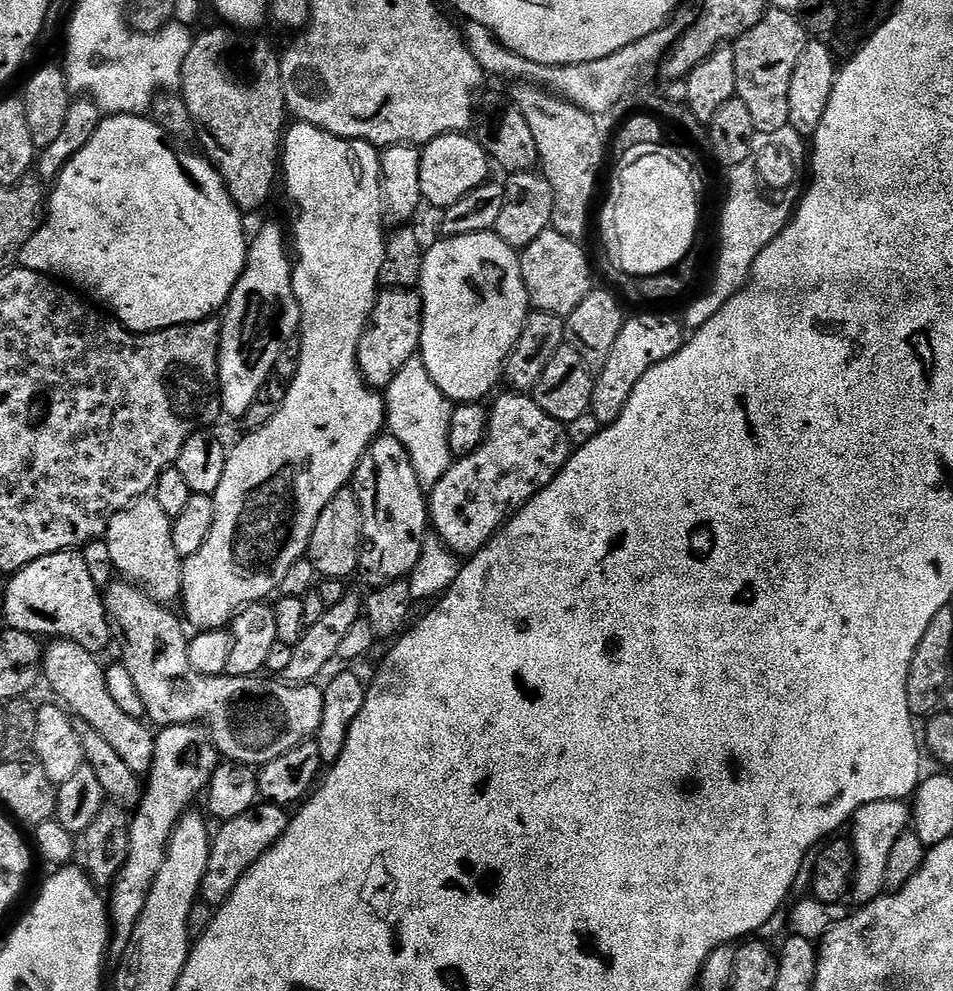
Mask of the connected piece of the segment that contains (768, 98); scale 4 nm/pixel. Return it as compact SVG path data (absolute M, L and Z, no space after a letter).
M773 7L754 26L735 41L737 60L736 96L746 104L757 133L763 134L789 127L791 118L790 88L795 68L810 41L810 33L799 15Z

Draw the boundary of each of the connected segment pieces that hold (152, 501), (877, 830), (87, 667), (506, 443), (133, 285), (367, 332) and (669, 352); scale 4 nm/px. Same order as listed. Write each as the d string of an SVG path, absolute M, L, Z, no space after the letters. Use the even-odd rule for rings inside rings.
M145 498L132 504L124 512L120 512L110 522L106 540L110 546L113 558L113 566L117 573L125 572L129 581L143 586L161 602L179 601L184 591L184 560L178 554L174 534L172 533L173 517L159 505L155 498Z
M883 800L870 802L857 810L850 821L851 839L856 849L856 879L852 884L851 899L857 905L870 903L885 891L886 862L890 862L890 850L894 850L894 842L910 828L910 808L902 800Z
M56 638L47 645L44 653L43 675L52 683L53 690L61 696L59 699L81 721L86 720L93 731L102 734L106 742L110 742L110 746L118 750L118 754L122 754L122 762L126 762L126 766L130 766L132 772L151 773L156 758L156 736L151 732L153 729L143 719L126 714L126 710L122 710L122 706L114 702L104 677L105 665L100 665L96 660L99 660L97 653L86 650L72 640Z
M508 390L490 408L486 439L480 447L461 455L448 469L448 473L437 484L431 485L430 522L439 539L461 558L471 558L482 551L509 519L543 488L550 486L566 466L574 451L574 443L568 437L568 432L569 429L550 414L546 414L546 410L542 410L542 406L538 406L531 395Z
M109 115L98 126L94 138L90 138L90 142L86 142L86 146L74 156L64 169L59 171L60 178L56 182L56 189L53 192L51 189L46 200L44 224L36 231L34 238L30 238L30 242L26 242L26 246L22 246L18 261L19 267L42 272L53 278L63 278L69 285L87 293L93 301L99 302L101 305L109 304L113 308L109 309L115 313L120 323L133 334L160 332L164 328L196 324L199 320L215 317L221 310L227 309L228 299L232 296L232 291L236 289L240 275L248 267L250 236L249 233L244 233L243 218L245 219L245 217L242 215L240 205L237 204L228 189L228 185L220 176L219 167L213 161L211 164L206 157L199 156L192 148L184 148L180 153L176 153L164 140L168 141L163 126L147 115Z
M389 287L377 295L376 309L372 311L372 319L364 329L358 352L360 372L371 387L387 389L394 382L398 370L402 370L402 366L406 366L406 362L419 353L423 321L424 302L419 291Z
M652 312L645 316L629 315L622 326L622 334L618 334L618 342L614 342L614 350L610 350L607 360L595 377L591 415L596 416L597 425L613 424L622 414L626 402L630 402L634 386L642 382L642 378L651 368L678 354L685 343L686 329L677 317L675 320L672 316L655 316Z

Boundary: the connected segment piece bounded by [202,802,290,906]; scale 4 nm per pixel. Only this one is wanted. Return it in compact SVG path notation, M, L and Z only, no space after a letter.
M260 802L248 812L232 820L225 820L219 825L220 833L215 833L210 862L204 875L202 898L207 904L219 906L226 903L234 886L238 886L238 882L248 873L250 866L254 866L254 862L262 858L262 854L266 854L283 838L290 819L289 813L284 812L287 811L279 804Z

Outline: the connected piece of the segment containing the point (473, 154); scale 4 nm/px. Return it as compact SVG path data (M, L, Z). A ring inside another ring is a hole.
M452 132L449 136L439 136L423 145L420 167L422 194L424 200L438 210L448 209L476 188L485 187L490 157L479 139L472 137L471 140L470 137L468 134Z

